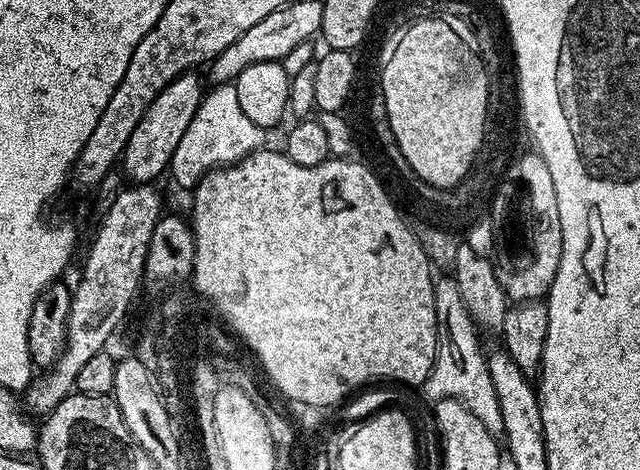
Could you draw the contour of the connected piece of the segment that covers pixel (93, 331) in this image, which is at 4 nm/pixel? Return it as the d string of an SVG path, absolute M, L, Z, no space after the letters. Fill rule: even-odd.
M131 183L126 187L121 188L117 199L114 200L114 204L109 209L109 213L106 215L103 222L99 223L97 228L94 230L95 233L95 242L91 245L91 250L87 253L87 262L83 265L83 278L79 281L79 286L76 284L74 286L72 295L71 295L71 314L69 315L69 323L67 324L67 348L64 349L61 356L59 356L58 361L51 366L50 369L46 370L42 375L43 377L36 376L32 380L29 388L26 390L25 396L27 396L26 404L29 406L31 404L30 412L32 414L39 413L38 415L46 415L51 412L52 409L57 407L57 403L61 403L66 399L67 396L73 392L75 389L75 380L77 375L81 372L81 366L90 359L92 355L97 355L98 353L104 352L108 348L107 340L111 337L111 332L118 327L119 324L123 321L123 316L127 313L127 308L131 305L131 300L135 297L135 292L138 291L139 285L141 289L141 282L143 281L143 268L145 267L145 259L147 258L147 252L149 251L149 239L153 239L153 227L157 227L159 218L161 216L161 210L159 210L159 193L155 190L156 186L151 183Z

